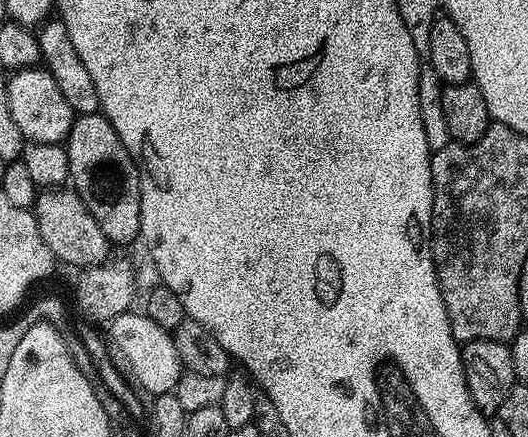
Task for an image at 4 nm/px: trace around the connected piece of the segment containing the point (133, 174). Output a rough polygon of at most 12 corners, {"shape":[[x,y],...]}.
{"shape":[[77,115],[72,190],[110,244],[141,234],[141,178],[106,115]]}

